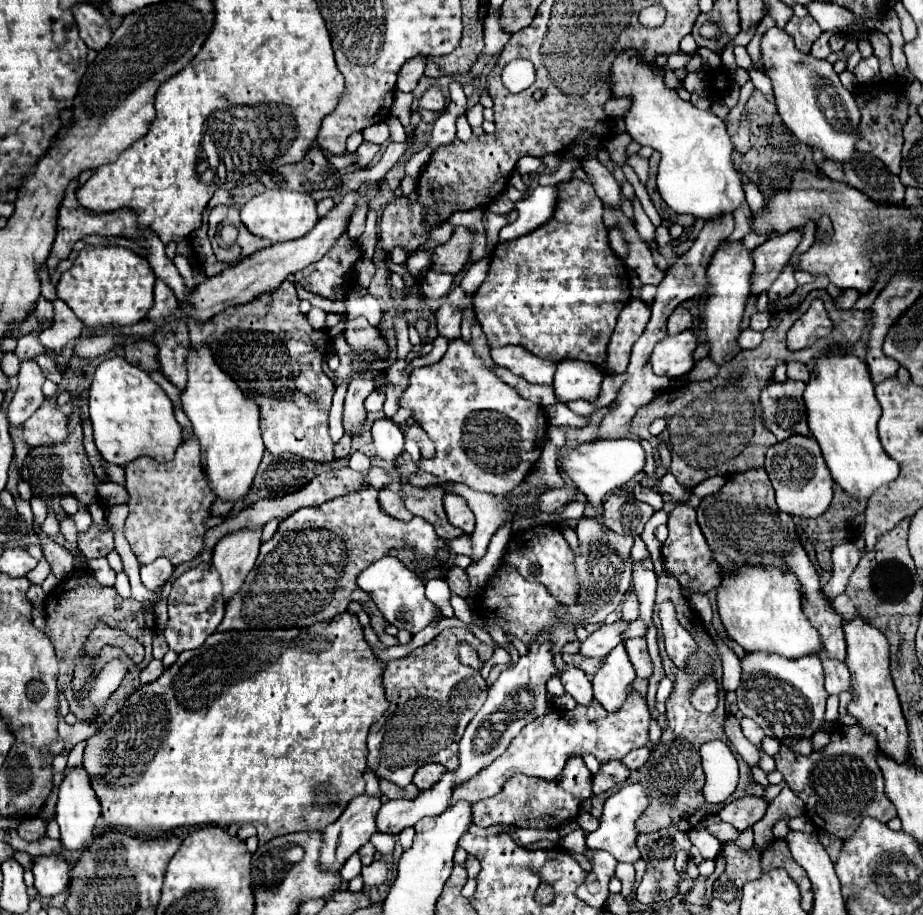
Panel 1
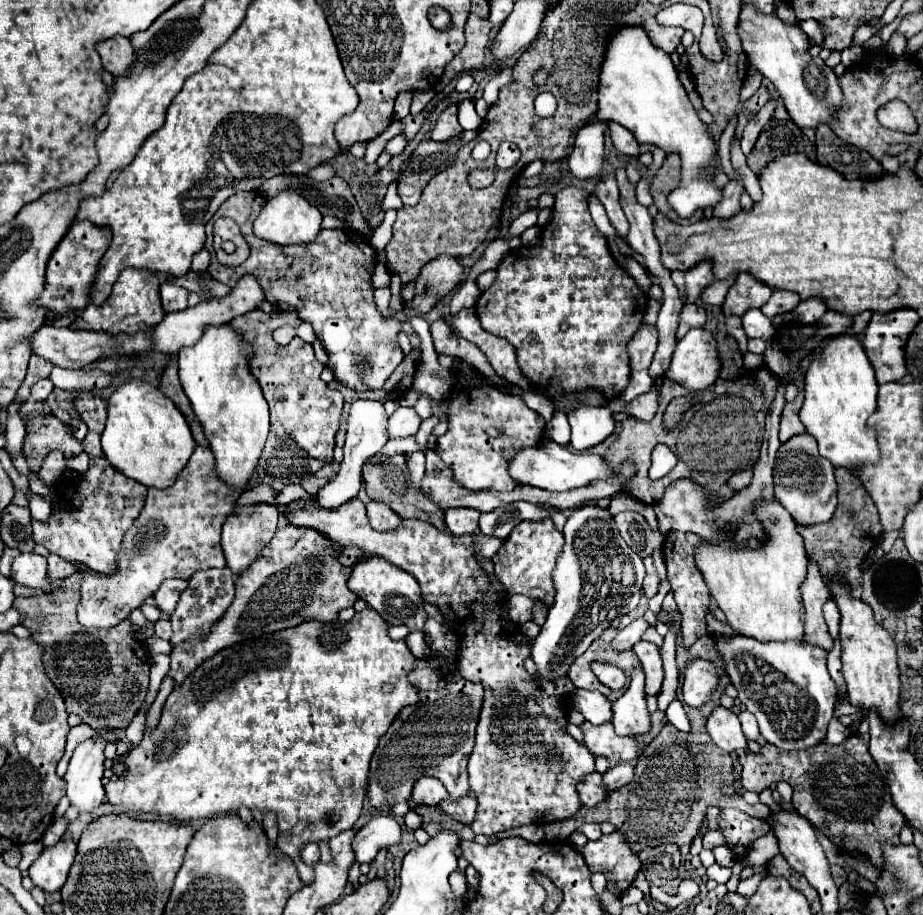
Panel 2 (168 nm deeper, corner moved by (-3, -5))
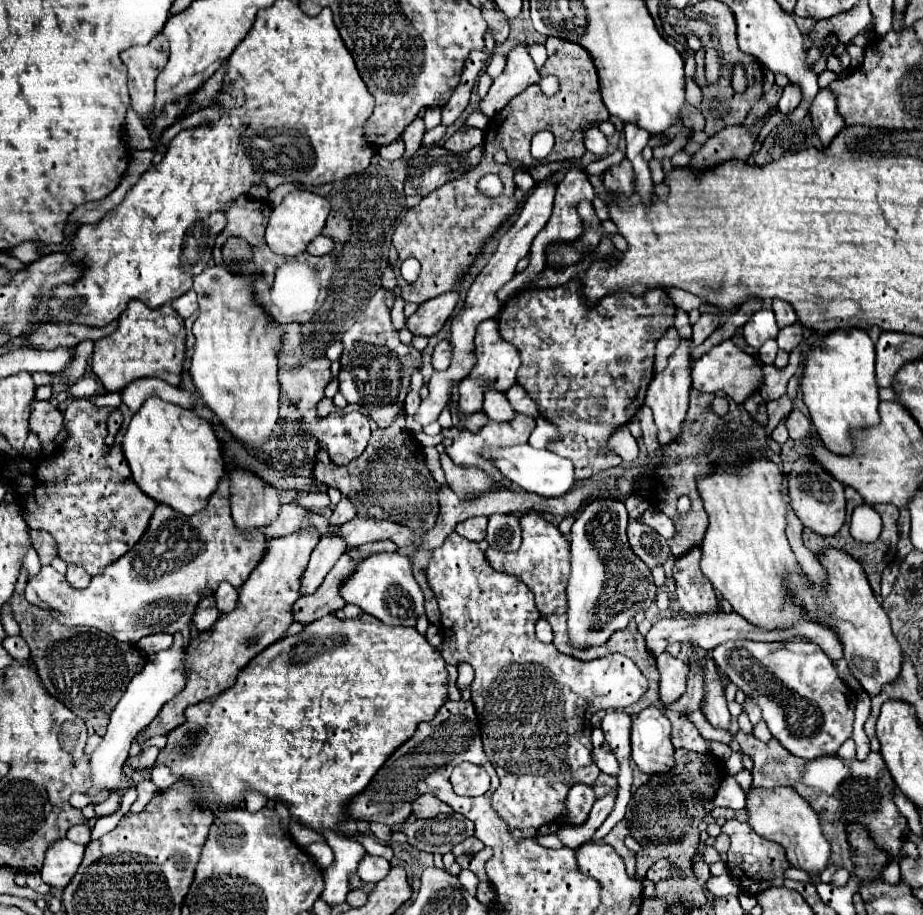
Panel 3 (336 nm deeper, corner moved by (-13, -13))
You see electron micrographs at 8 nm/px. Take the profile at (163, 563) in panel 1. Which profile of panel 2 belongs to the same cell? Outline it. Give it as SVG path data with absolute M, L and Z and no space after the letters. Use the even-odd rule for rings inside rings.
M171 579L171 581L165 581L161 587L159 587L159 593L155 593L155 601L157 601L157 607L171 615L177 607L177 601L181 597L181 593L187 589L187 581L183 579Z

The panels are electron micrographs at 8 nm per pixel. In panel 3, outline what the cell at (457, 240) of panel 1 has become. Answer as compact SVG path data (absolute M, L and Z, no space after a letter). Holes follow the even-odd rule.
M449 291L435 299L421 303L419 309L407 319L407 329L413 335L425 335L425 337L435 335L445 325L445 321L451 317L457 301L459 301L459 293Z

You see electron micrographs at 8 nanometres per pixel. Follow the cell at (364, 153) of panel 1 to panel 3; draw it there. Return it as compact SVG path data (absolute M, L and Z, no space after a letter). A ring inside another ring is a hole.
M439 125L439 127L431 129L431 131L427 131L427 133L423 135L423 147L429 147L429 145L437 143L439 139L443 139L445 131L447 131L447 127L445 127L445 125Z

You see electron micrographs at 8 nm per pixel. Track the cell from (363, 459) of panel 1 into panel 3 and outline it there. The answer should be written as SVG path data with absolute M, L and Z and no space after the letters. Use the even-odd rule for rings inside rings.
M303 529L299 533L269 539L265 557L239 589L237 609L221 615L209 631L201 631L195 639L191 639L185 657L187 685L161 709L161 713L145 729L145 733L139 735L139 741L155 735L167 735L169 731L173 731L185 721L183 711L189 705L199 703L203 699L211 699L219 695L221 689L229 689L235 683L235 677L239 669L243 669L243 665L247 665L265 647L285 637L289 625L293 623L291 607L301 597L299 583L305 573L305 565L319 539L321 537L313 529Z

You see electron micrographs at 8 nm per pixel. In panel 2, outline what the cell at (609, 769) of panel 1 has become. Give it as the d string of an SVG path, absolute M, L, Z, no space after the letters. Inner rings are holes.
M593 771L593 773L589 773L587 777L583 777L583 779L579 781L579 785L577 785L575 789L577 789L577 793L579 793L581 805L593 807L595 803L603 801L603 797L607 797L605 787L601 785L601 779L603 779L603 775L597 773L597 771Z

